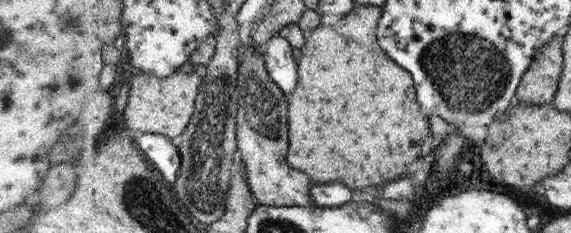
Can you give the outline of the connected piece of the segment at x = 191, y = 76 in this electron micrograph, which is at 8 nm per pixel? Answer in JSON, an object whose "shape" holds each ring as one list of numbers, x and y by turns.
{"shape":[[185,68,170,77,160,77,153,73,142,74,134,79,132,93,126,91,118,100,116,113,122,113,122,121,126,121,132,129,142,129,138,133,155,133,168,137,180,137,186,133,195,117,197,99,203,87,203,78,192,68]]}

